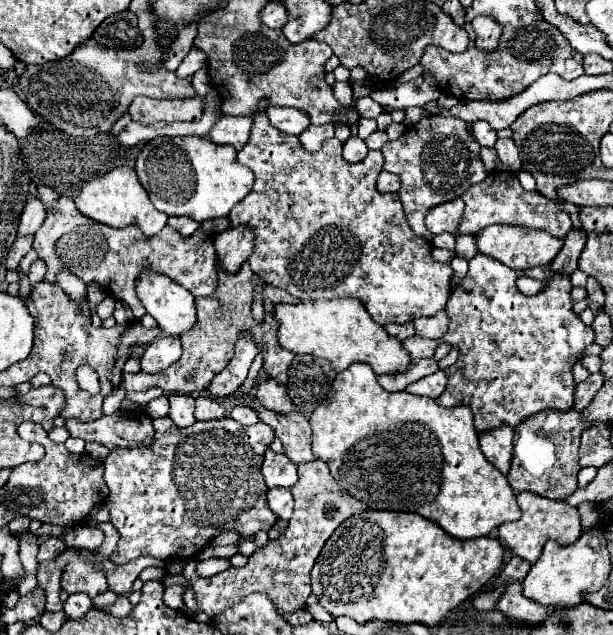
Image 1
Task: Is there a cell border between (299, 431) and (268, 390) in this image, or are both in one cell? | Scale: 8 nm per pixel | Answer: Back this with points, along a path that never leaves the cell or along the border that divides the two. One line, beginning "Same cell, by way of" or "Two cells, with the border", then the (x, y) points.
Two cells, with the border (256, 398), (259, 400), (259, 403), (261, 403), (261, 405), (266, 410), (272, 411), (274, 414), (286, 415), (293, 414), (294, 412)

